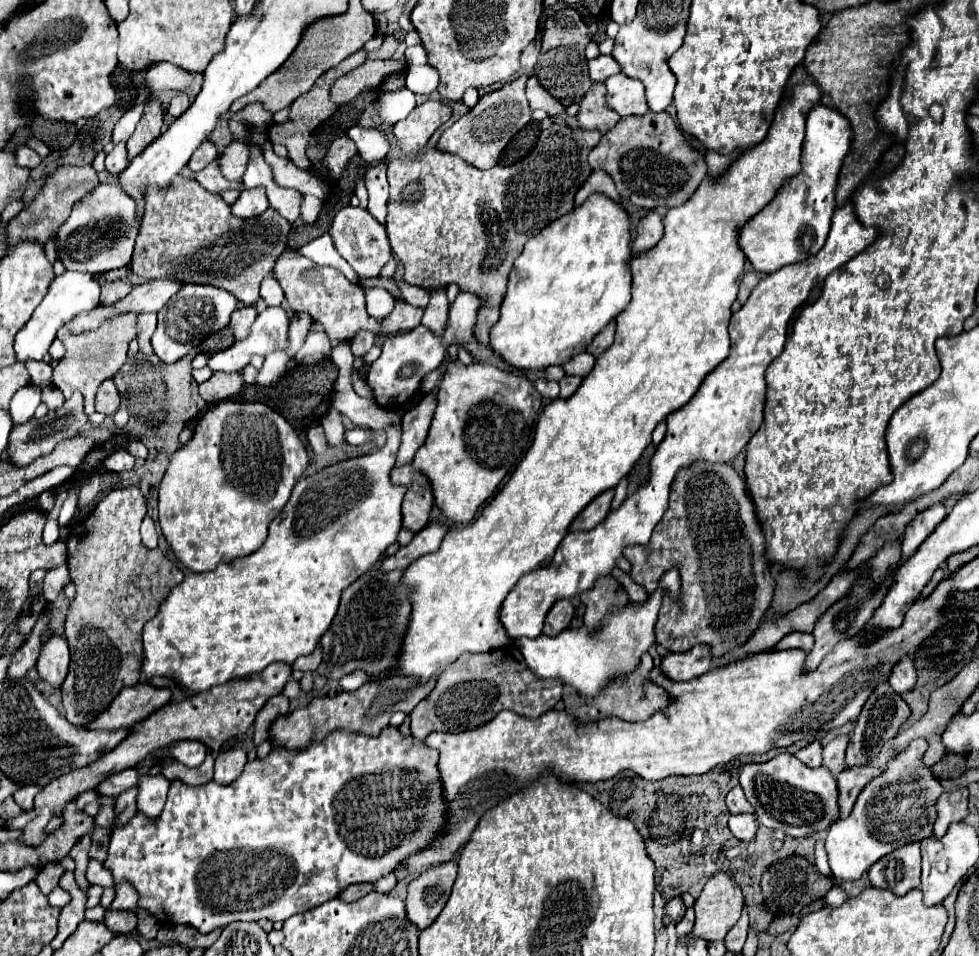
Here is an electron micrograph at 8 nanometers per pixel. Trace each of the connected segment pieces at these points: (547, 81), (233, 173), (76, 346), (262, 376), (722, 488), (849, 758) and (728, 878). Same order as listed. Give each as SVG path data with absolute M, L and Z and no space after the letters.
M572 12L566 24L556 22L555 17L546 20L546 28L542 34L542 54L536 62L534 74L540 84L564 106L578 104L584 92L588 92L588 88L592 86L592 80L588 76L588 60L584 56L584 48L588 46L588 42L592 42L592 36L588 34L588 28L578 12Z
M234 140L220 156L220 168L222 168L222 174L232 180L232 182L242 182L242 176L244 176L244 170L246 170L246 164L248 164L248 144L246 142L240 142L240 140Z
M120 312L112 318L108 318L100 328L84 332L84 334L74 334L66 328L60 328L58 338L66 346L66 356L54 368L52 384L56 384L56 388L60 388L66 398L70 398L74 392L82 392L84 400L86 400L88 416L94 414L94 396L96 396L98 386L104 380L114 378L114 374L126 362L128 344L136 338L136 320L138 320L136 312Z
M270 354L264 360L264 366L258 370L258 378L256 384L258 386L272 386L274 382L278 382L282 378L282 374L286 372L288 366L288 354Z
M696 462L680 470L672 482L670 506L664 518L656 524L648 546L628 546L624 548L624 558L632 564L630 578L640 584L648 594L652 594L660 578L672 570L680 570L682 592L678 600L664 598L658 612L658 622L654 626L656 642L668 652L684 652L696 644L708 644L714 658L720 658L740 646L744 646L758 630L774 594L774 580L770 568L764 560L764 536L754 514L752 498L746 490L742 476L732 468L732 464L708 464Z
M888 682L880 684L872 694L870 698L866 700L858 720L856 720L856 728L850 736L850 744L848 744L848 754L846 754L846 762L848 762L848 768L852 766L864 766L868 764L868 760L872 760L884 742L892 740L896 734L898 734L898 728L902 726L902 722L910 716L910 708L908 704L892 690L892 686L888 686Z
M718 870L704 886L698 896L696 910L696 926L694 934L708 940L724 940L728 930L738 922L742 912L742 890L734 882L732 874L726 870Z

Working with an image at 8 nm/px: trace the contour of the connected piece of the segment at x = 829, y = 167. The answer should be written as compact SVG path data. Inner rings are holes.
M814 106L810 114L806 116L806 140L802 148L802 172L796 178L790 178L784 188L774 196L770 204L766 204L752 220L746 222L746 226L740 230L740 246L746 254L746 258L752 262L752 266L758 272L776 272L786 264L796 264L804 262L806 258L814 256L826 242L830 224L832 224L832 214L836 210L836 184L838 184L838 174L844 162L844 156L848 154L852 144L852 126L848 124L848 118L842 116L840 112L828 108L828 106Z

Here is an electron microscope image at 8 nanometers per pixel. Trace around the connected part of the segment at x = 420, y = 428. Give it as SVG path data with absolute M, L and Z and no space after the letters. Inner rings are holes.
M426 394L416 406L412 406L404 414L402 422L402 444L398 450L396 464L402 466L404 462L410 462L416 454L416 450L424 444L432 416L436 410L436 398L432 394Z

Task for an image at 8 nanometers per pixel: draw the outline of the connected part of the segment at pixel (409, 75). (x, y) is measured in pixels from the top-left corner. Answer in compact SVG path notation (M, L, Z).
M410 66L406 70L406 88L414 94L432 94L439 84L439 74L432 66Z

